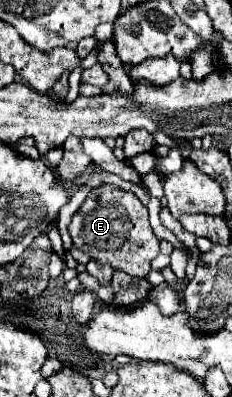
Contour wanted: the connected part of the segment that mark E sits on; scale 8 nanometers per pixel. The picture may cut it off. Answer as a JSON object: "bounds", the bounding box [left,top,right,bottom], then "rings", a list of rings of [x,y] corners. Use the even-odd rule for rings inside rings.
{"bounds":[69,185,159,277],"rings":[[[115,185],[95,187],[69,223],[69,235],[77,249],[91,251],[103,263],[123,269],[133,277],[145,277],[151,271],[151,261],[159,255],[159,239],[151,231],[147,207],[131,193]]]}

